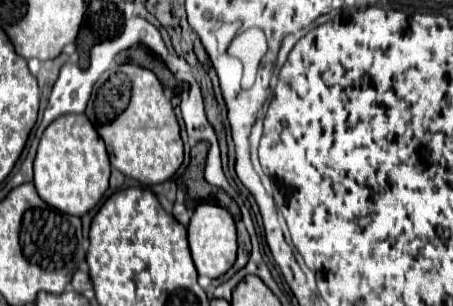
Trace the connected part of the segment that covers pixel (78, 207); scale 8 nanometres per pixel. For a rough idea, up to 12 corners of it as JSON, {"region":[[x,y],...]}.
{"region":[[84,114],[44,130],[34,186],[84,216],[108,190],[106,146]]}

